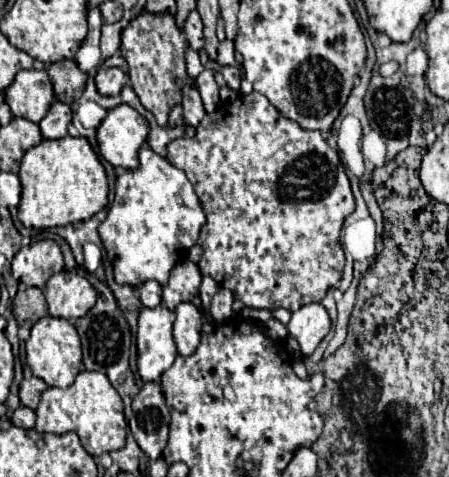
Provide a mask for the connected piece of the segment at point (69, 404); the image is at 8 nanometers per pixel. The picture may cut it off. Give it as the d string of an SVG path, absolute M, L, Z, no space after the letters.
M81 372L69 388L47 388L37 406L37 432L77 432L83 448L91 456L101 456L103 452L113 452L125 446L125 418L123 400L101 372Z

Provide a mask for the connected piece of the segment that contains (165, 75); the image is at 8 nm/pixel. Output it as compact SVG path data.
M145 8L129 20L121 32L121 56L129 64L129 82L145 110L149 110L159 126L167 126L173 106L183 102L183 88L189 82L185 52L189 48L185 32L177 26L173 14L147 12Z

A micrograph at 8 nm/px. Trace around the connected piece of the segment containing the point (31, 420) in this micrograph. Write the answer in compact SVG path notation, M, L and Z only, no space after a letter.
M19 406L15 412L13 412L13 418L11 422L19 428L25 428L25 430L31 430L35 426L35 412L27 406Z

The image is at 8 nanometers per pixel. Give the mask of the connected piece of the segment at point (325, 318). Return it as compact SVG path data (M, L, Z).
M305 304L291 314L287 330L299 342L301 352L309 356L331 330L331 318L321 304Z

